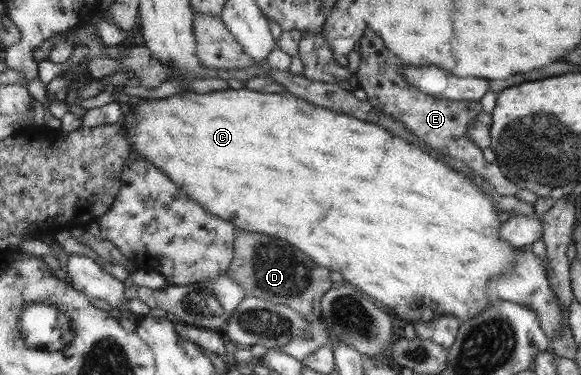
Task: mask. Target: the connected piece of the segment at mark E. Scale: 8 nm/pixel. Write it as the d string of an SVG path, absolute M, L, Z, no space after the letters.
M365 30L359 40L360 63L353 74L357 87L366 94L368 103L383 114L400 122L411 135L421 139L433 154L447 155L462 160L474 173L482 176L501 196L514 196L518 186L509 182L497 166L483 159L481 150L465 136L470 120L483 110L479 101L454 101L443 97L432 97L409 85L400 75L403 63L399 62L389 50L385 50L381 38L375 32Z

